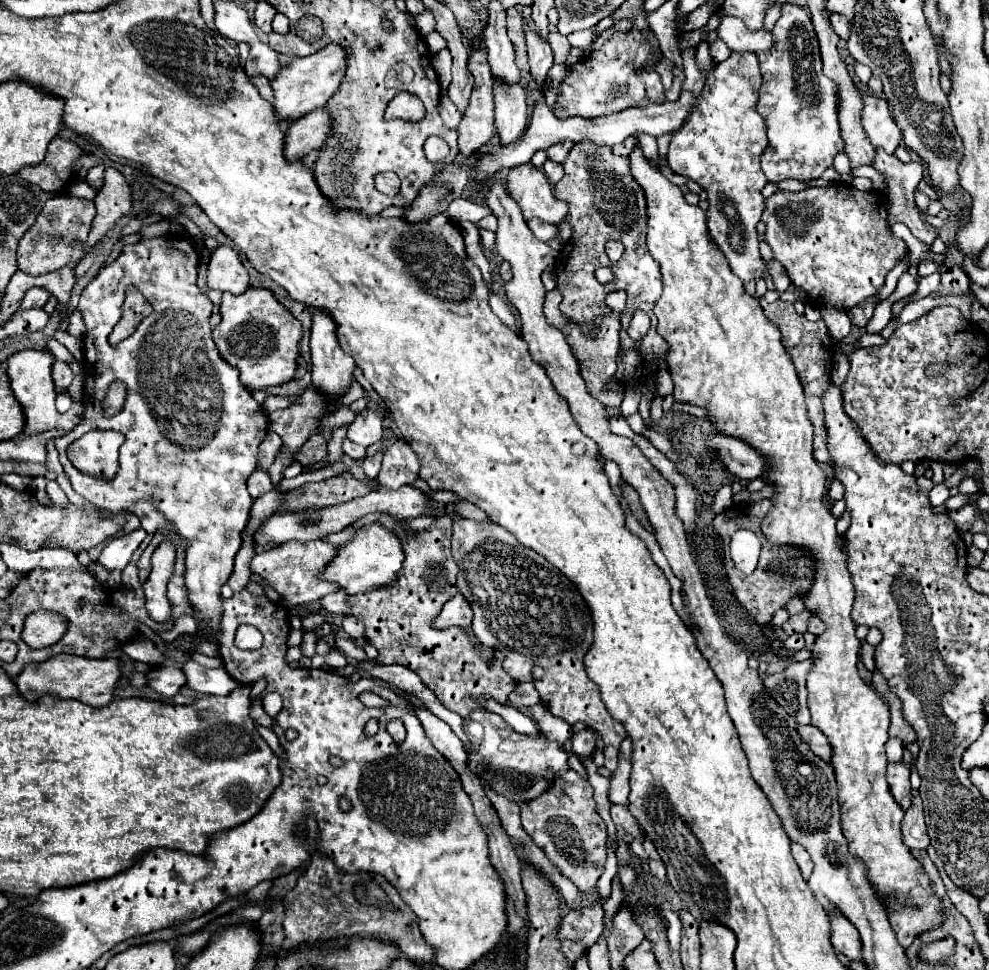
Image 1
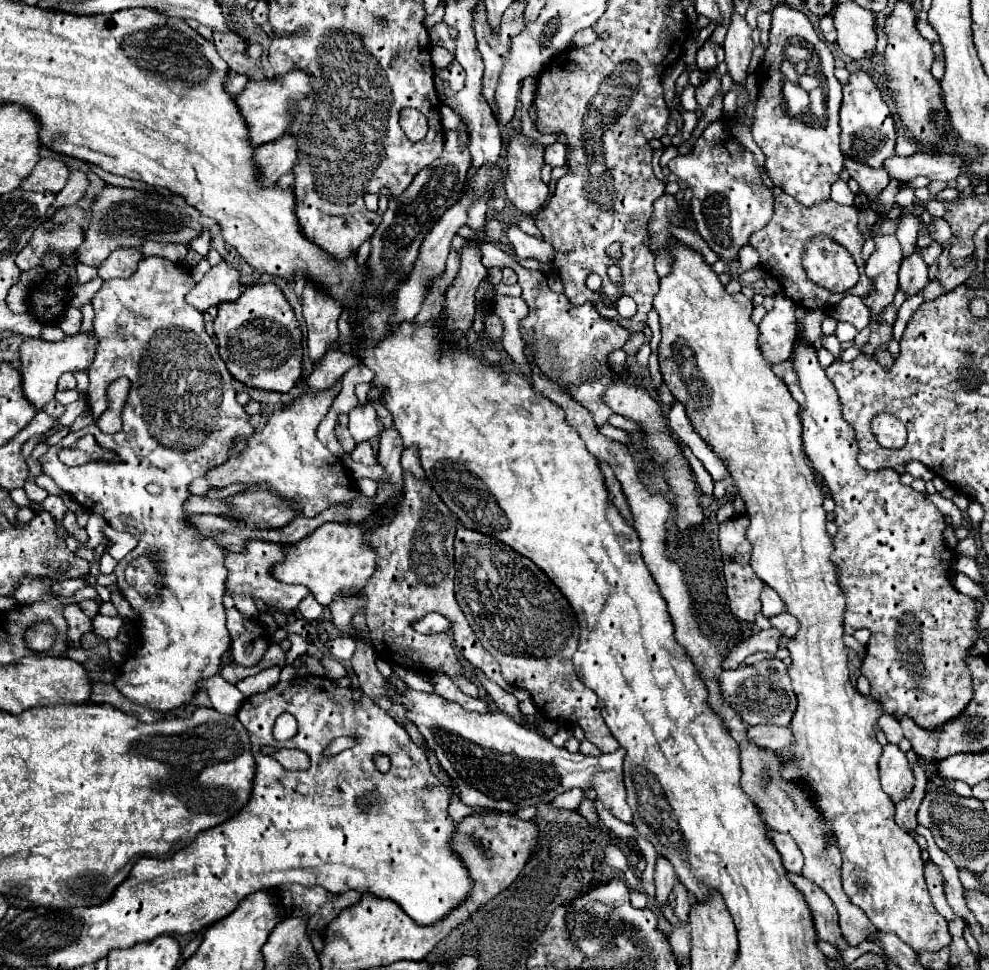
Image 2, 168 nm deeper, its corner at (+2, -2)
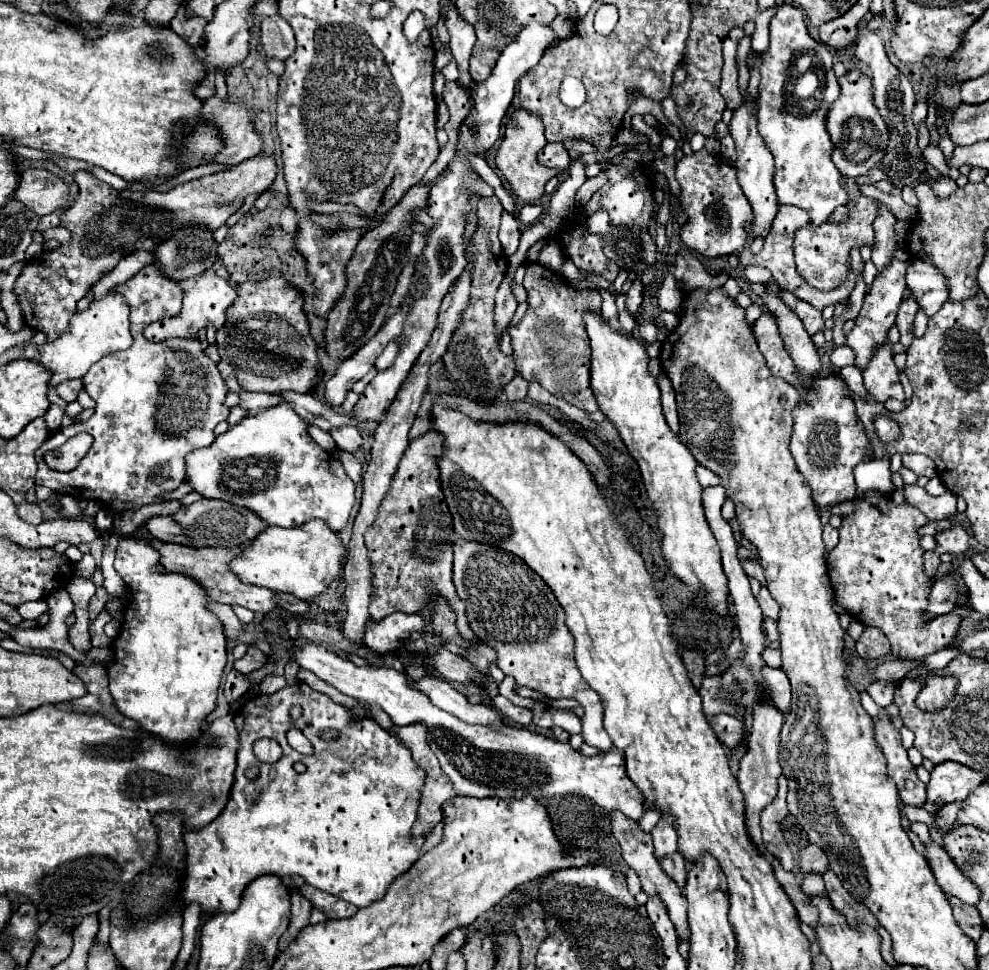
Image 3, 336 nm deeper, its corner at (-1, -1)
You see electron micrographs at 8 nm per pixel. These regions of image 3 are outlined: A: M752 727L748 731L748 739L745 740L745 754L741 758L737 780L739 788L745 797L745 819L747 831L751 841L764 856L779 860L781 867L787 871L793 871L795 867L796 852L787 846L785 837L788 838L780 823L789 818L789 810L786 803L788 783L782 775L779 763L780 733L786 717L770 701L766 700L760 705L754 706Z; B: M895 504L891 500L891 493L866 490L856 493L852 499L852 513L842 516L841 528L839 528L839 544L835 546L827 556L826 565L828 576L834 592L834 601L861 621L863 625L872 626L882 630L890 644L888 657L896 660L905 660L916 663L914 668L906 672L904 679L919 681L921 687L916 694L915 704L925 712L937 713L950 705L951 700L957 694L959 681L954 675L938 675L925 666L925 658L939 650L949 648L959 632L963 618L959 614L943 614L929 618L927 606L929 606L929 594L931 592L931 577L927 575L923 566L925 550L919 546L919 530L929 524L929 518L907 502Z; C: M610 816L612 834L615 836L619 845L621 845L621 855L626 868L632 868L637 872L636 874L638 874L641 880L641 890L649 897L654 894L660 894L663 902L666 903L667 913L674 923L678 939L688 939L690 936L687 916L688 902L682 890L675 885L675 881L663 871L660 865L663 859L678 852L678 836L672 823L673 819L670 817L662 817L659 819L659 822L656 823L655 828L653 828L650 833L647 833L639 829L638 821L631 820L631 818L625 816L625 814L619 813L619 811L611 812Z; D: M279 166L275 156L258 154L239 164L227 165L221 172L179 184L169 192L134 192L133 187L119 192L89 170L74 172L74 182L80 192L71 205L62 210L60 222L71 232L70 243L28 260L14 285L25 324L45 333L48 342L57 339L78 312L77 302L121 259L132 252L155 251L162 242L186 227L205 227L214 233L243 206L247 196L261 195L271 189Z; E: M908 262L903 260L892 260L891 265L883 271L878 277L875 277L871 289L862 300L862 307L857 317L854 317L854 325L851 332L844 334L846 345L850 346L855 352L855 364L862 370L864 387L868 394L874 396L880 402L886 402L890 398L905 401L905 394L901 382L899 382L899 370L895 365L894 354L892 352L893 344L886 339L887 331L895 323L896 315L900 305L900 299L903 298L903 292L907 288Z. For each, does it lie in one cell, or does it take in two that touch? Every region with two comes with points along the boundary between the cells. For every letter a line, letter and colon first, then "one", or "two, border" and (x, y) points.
A: two, border (782, 775), (779, 778), (774, 798), (759, 814), (761, 840), (767, 855)
B: one
C: two, border (650, 833), (653, 855), (660, 862)
D: one
E: two, border (886, 339), (883, 339), (871, 351), (862, 371)

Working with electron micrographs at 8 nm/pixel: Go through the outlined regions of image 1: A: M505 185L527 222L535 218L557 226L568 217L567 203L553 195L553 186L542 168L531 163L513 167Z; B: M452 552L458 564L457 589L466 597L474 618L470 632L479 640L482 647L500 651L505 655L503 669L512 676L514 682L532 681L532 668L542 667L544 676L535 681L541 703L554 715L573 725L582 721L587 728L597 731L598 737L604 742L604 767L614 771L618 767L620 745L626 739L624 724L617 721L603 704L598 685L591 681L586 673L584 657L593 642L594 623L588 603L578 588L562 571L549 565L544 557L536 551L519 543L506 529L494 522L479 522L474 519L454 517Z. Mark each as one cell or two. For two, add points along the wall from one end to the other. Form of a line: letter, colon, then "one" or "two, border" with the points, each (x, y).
A: one
B: one

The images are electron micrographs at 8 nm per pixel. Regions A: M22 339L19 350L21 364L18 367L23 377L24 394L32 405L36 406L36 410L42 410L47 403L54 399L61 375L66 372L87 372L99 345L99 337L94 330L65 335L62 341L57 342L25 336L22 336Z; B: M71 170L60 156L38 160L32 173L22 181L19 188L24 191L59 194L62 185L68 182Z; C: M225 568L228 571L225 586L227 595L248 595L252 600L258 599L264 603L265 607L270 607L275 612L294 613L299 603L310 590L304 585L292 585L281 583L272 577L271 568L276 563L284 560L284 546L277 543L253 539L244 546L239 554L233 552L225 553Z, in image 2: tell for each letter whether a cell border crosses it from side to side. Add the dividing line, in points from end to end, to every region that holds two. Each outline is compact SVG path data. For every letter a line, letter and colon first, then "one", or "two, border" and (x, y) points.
A: one
B: one
C: one

